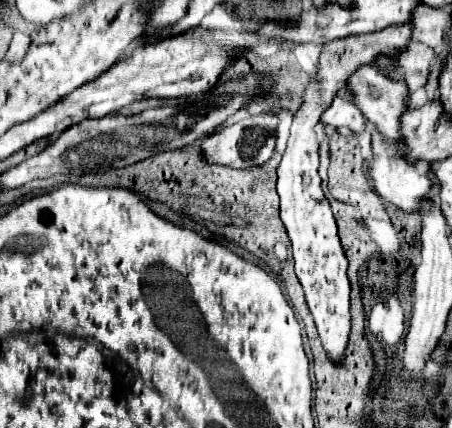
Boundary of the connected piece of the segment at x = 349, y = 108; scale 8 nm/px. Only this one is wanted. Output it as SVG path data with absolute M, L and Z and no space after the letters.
M334 96L330 108L322 114L322 122L334 128L348 128L350 132L368 130L368 120L360 108L356 108L348 98Z

